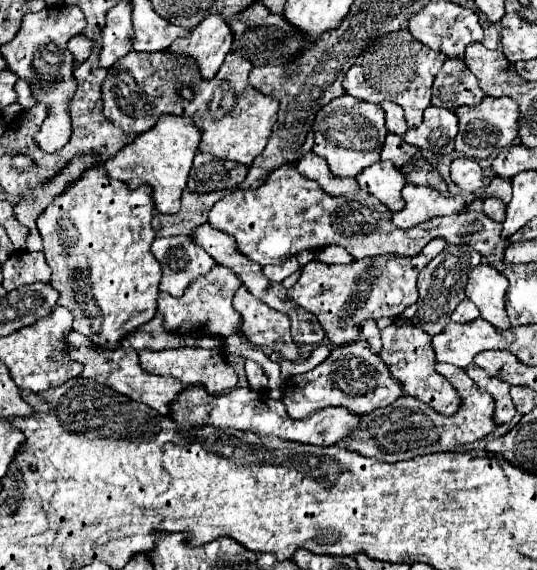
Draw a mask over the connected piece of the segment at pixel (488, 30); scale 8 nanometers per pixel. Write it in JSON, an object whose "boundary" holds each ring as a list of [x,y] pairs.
{"boundary":[[[481,16],[481,26],[483,26],[483,30],[485,30],[483,46],[489,48],[489,50],[495,50],[495,48],[497,48],[497,42],[499,42],[499,34],[497,34],[497,30],[493,28],[493,24],[491,24],[489,20],[483,20],[483,16]]]}

